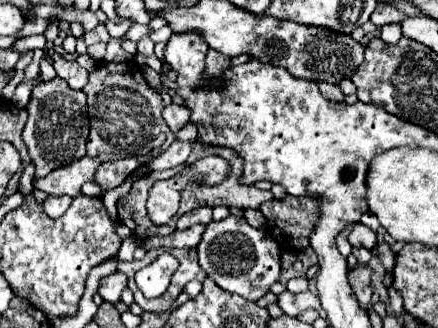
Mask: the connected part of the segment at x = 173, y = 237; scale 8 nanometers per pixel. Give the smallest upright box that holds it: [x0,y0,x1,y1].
[153,224,207,248]

